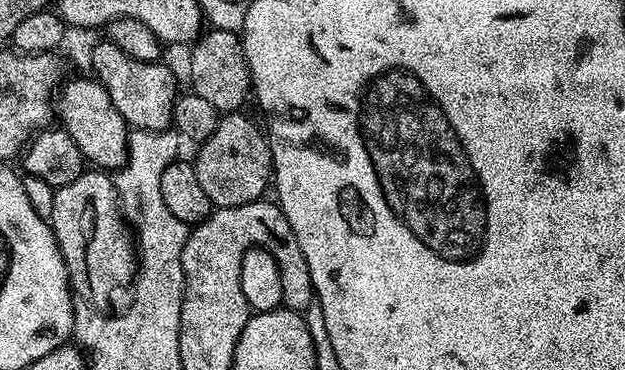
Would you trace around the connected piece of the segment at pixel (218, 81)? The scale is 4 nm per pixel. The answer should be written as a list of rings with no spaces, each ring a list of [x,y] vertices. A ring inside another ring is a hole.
[[[211,28],[194,41],[191,50],[190,91],[207,99],[221,114],[242,109],[251,92],[251,72],[247,68],[240,33]]]

